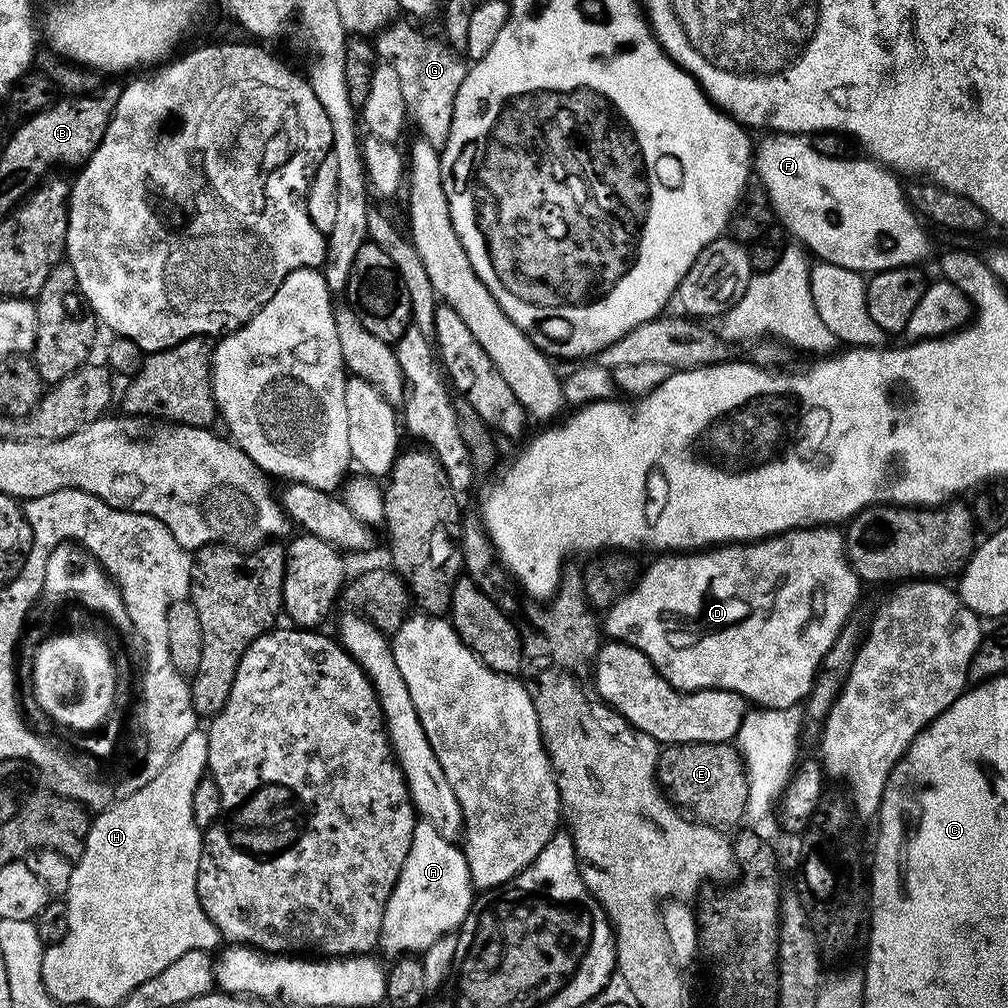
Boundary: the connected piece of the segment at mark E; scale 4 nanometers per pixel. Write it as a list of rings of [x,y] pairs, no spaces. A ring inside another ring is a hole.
[[[731,743],[669,744],[661,751],[660,760],[656,763],[656,778],[661,789],[698,824],[729,830],[728,828],[734,827],[740,819],[745,819],[748,775],[744,769],[744,759],[740,756],[739,748]]]

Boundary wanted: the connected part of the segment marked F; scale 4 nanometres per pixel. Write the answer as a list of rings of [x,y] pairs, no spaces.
[[[768,134],[754,148],[754,176],[759,187],[768,194],[775,219],[784,223],[784,228],[817,261],[846,266],[861,274],[888,271],[896,267],[923,265],[923,260],[932,252],[928,241],[929,229],[918,219],[908,202],[905,189],[884,165],[871,158],[864,160],[835,160],[823,156],[812,144],[807,144],[800,134]]]

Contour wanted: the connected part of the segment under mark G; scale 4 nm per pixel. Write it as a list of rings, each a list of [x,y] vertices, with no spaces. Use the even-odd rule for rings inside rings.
[[[396,18],[385,28],[377,33],[374,40],[376,55],[383,63],[390,63],[398,73],[398,78],[402,79],[403,96],[409,102],[410,114],[414,124],[417,124],[419,135],[430,142],[435,149],[441,150],[449,137],[450,122],[453,121],[454,99],[458,94],[458,87],[465,81],[465,74],[468,66],[463,57],[458,58],[459,53],[449,47],[442,40],[434,42],[428,40],[423,34],[416,30],[407,19]]]

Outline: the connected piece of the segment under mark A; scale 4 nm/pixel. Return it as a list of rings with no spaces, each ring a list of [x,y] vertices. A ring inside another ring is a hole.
[[[427,822],[417,823],[414,838],[410,842],[410,854],[406,854],[402,874],[398,874],[398,882],[382,914],[379,947],[385,948],[392,958],[405,954],[422,954],[427,948],[434,946],[434,942],[438,942],[440,936],[459,929],[472,908],[473,899],[474,885],[463,851],[453,841],[442,838],[442,834],[434,830],[434,826],[430,826]]]

